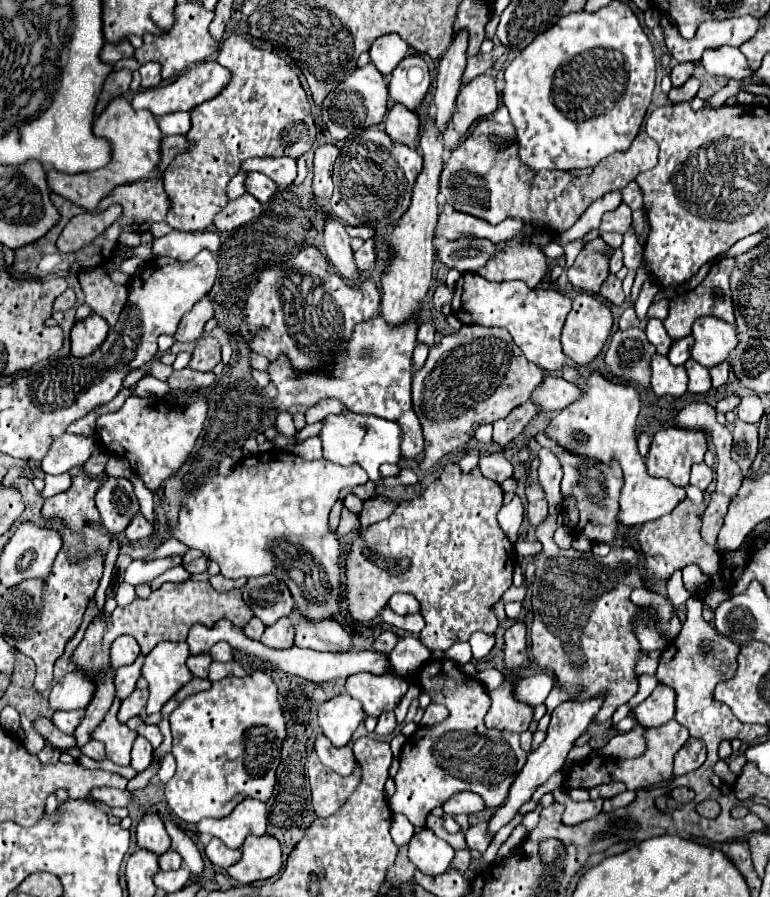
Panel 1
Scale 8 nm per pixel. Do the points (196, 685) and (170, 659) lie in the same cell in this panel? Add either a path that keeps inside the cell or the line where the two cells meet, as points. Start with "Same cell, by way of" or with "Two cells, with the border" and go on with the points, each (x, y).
Two cells, with the border (161, 712), (161, 708), (183, 686), (185, 686), (185, 684), (187, 684), (189, 680), (192, 680), (194, 677)

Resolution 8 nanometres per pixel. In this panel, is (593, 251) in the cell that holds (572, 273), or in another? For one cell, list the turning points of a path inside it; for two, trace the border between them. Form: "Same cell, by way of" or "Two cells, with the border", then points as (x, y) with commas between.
Same cell, by way of (585, 276)

